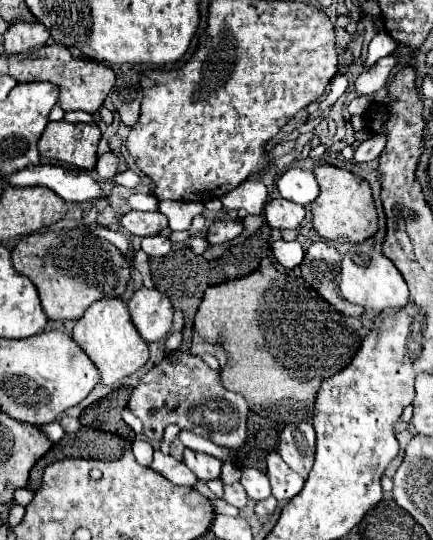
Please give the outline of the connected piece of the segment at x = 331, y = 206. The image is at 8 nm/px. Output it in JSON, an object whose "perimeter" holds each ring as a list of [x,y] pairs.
{"perimeter":[[[316,165],[314,167],[316,181],[320,185],[318,199],[310,205],[312,207],[312,223],[320,237],[330,241],[344,243],[364,243],[366,239],[374,237],[378,231],[378,213],[372,199],[372,189],[366,179],[332,165]]]}

